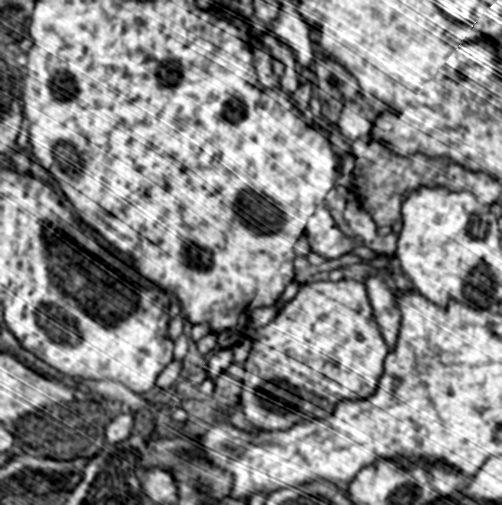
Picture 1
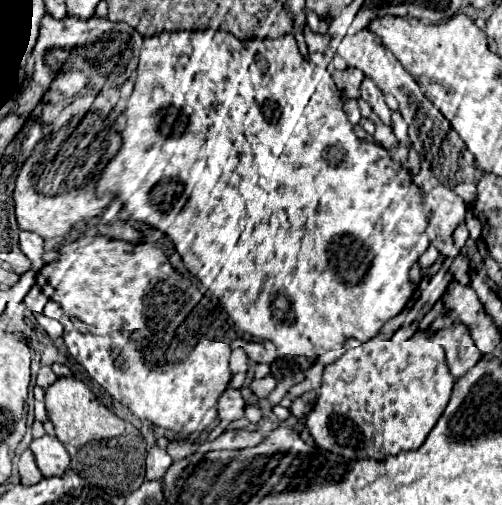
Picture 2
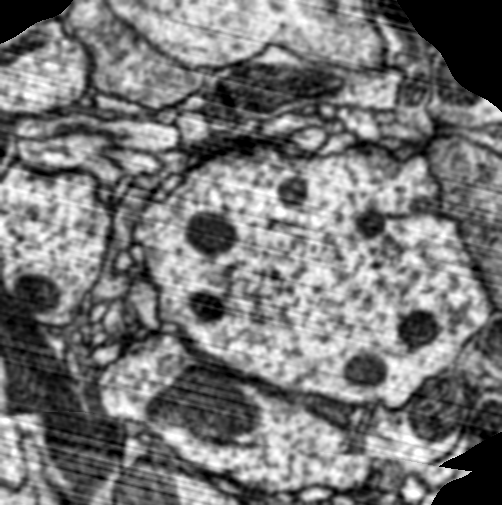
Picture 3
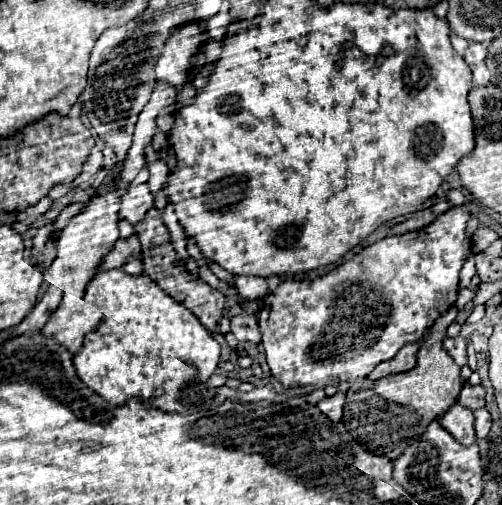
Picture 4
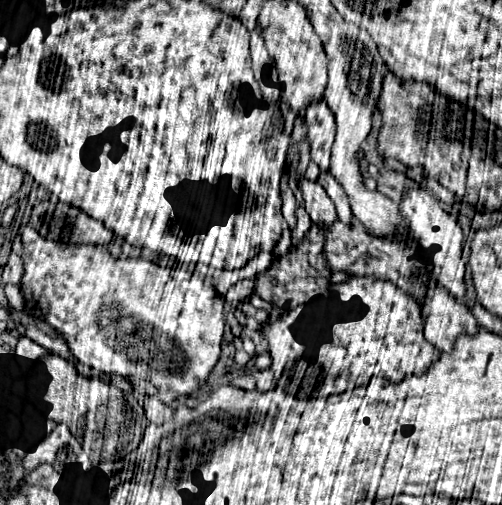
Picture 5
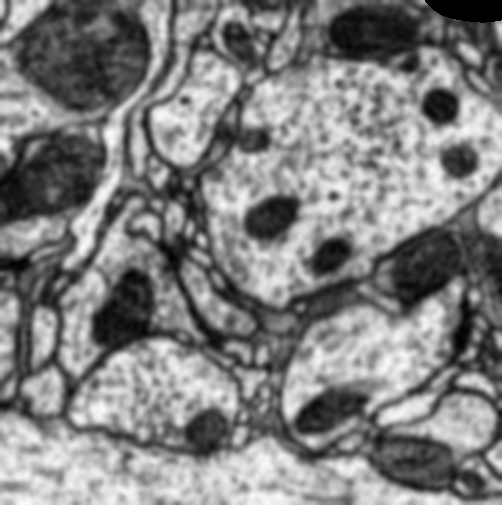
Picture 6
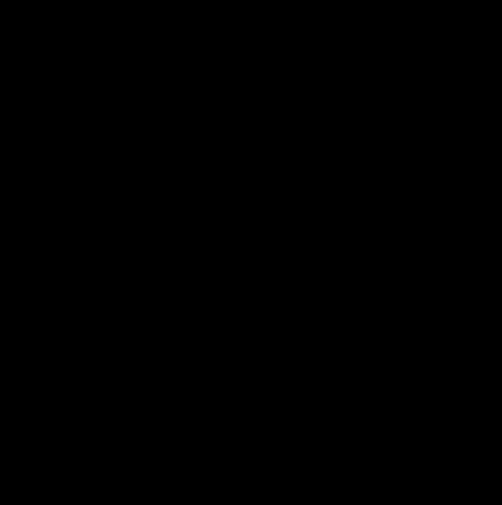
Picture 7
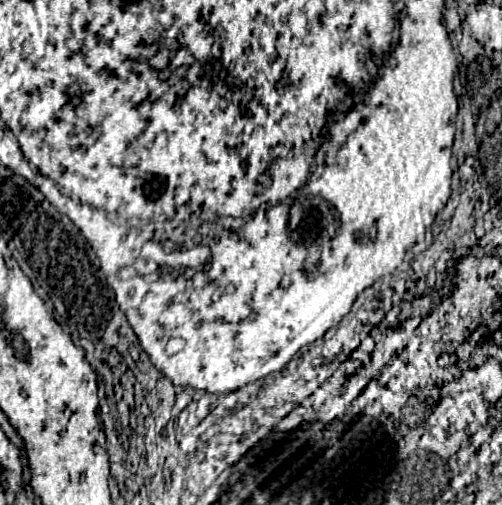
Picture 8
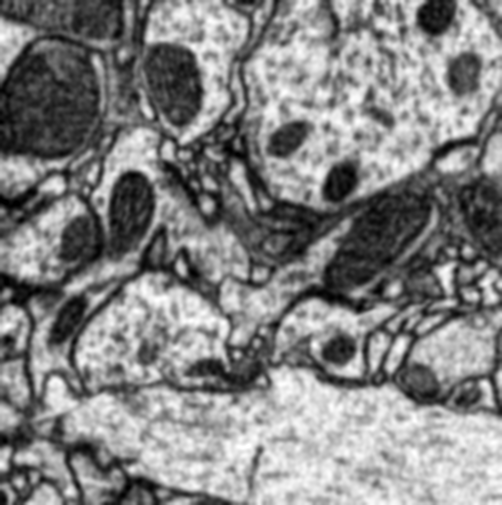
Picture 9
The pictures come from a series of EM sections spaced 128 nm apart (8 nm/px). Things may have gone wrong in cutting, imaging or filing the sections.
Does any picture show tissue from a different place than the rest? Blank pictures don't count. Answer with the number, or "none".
8

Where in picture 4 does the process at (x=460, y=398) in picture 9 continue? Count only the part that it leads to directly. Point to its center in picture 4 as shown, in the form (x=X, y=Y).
(x=447, y=478)

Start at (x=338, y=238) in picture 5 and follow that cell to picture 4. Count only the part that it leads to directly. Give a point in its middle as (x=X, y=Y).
(x=130, y=249)

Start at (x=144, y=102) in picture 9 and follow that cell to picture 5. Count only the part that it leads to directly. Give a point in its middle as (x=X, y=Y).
(x=319, y=128)

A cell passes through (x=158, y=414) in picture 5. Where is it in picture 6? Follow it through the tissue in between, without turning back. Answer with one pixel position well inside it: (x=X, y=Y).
(x=352, y=443)

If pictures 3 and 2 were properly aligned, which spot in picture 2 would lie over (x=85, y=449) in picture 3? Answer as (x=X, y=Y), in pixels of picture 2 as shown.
(x=174, y=495)

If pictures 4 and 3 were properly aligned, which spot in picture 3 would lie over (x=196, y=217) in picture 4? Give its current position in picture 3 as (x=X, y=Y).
(x=186, y=228)

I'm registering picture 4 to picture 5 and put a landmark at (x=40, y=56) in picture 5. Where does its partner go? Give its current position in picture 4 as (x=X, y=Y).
(x=432, y=49)

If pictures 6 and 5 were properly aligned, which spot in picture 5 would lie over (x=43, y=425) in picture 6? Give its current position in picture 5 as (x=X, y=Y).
(x=466, y=369)

